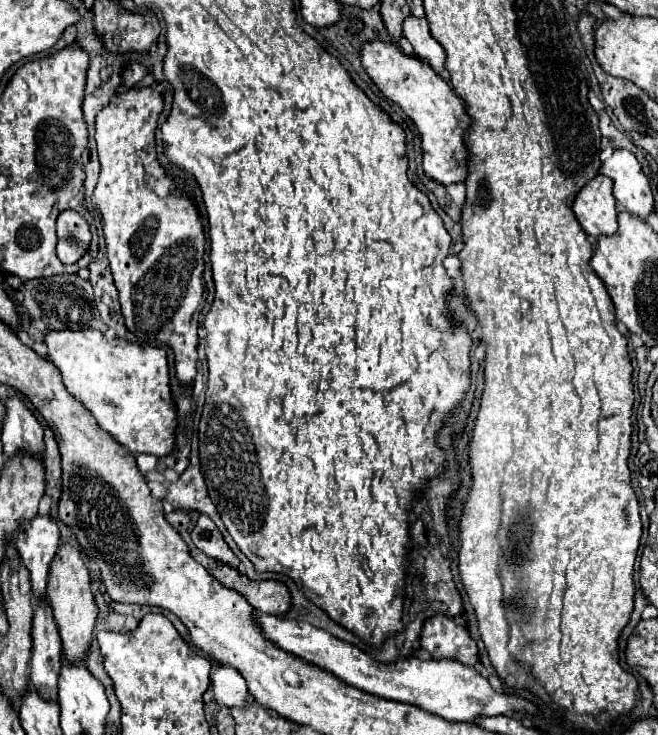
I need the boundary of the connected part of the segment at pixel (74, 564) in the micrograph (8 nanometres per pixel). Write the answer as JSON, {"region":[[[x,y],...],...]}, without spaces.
{"region":[[[62,544],[50,564],[48,574],[48,598],[52,602],[54,620],[62,638],[62,650],[66,658],[84,658],[90,640],[92,640],[92,628],[98,616],[98,608],[94,604],[94,596],[90,590],[90,574],[84,566],[80,552],[72,544]]]}

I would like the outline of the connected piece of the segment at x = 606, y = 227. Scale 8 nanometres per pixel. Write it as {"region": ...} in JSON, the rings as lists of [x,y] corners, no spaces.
{"region":[[[602,174],[594,176],[588,186],[584,186],[574,202],[572,202],[572,210],[576,214],[576,220],[580,222],[582,230],[588,236],[602,236],[602,234],[614,234],[618,228],[616,222],[616,200],[612,196],[612,184],[608,182],[608,178],[604,178]]]}

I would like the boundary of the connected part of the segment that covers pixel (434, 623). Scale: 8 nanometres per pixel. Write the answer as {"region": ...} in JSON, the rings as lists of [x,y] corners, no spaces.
{"region":[[[442,614],[424,622],[420,644],[432,654],[432,658],[452,658],[466,666],[474,666],[478,662],[478,648],[470,632]]]}

